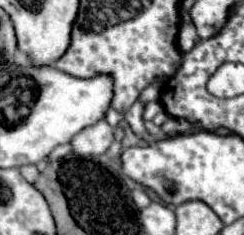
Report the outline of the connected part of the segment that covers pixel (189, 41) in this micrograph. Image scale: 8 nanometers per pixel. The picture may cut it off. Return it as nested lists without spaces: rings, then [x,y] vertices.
[[[183,23],[179,29],[179,37],[177,37],[177,45],[181,51],[187,53],[187,49],[195,47],[195,41],[199,39],[199,35],[195,33],[195,25],[193,23]]]

